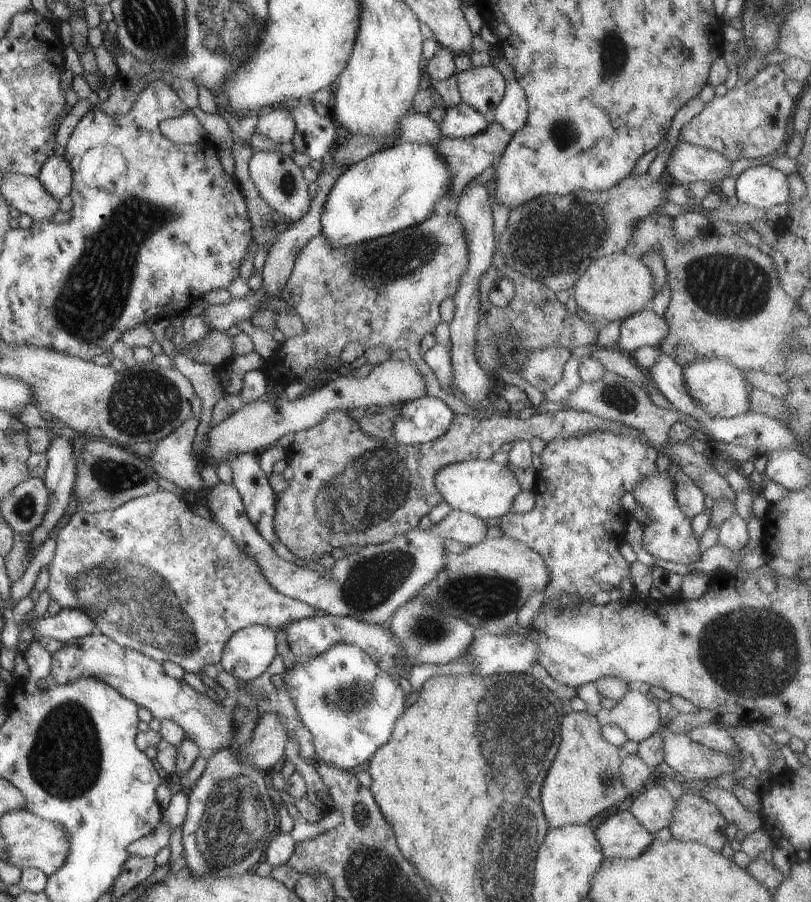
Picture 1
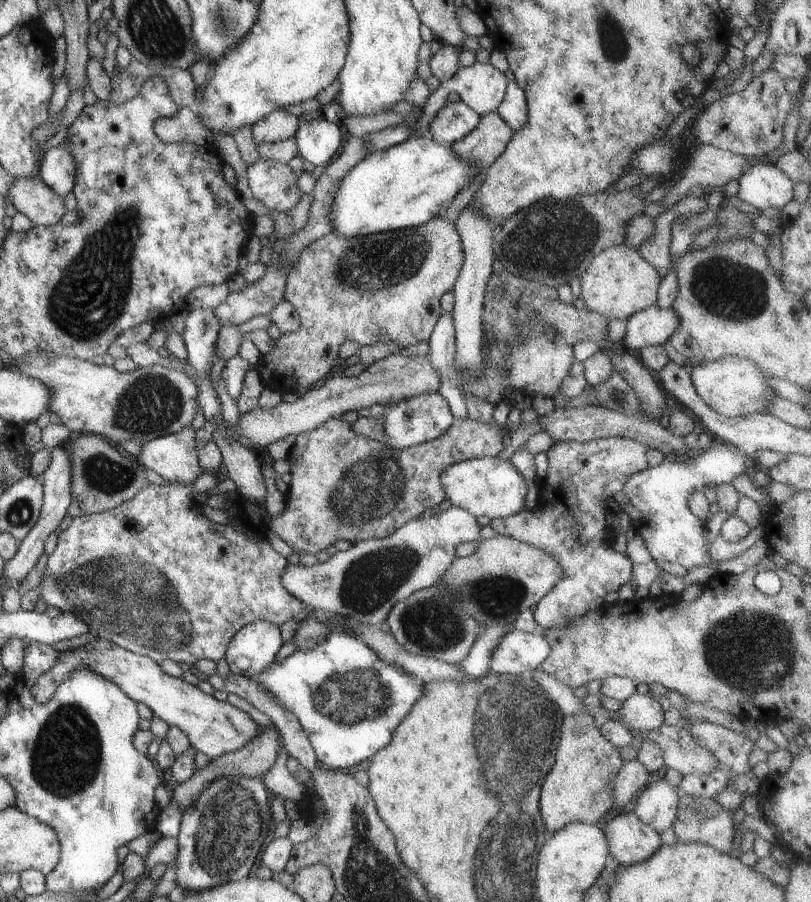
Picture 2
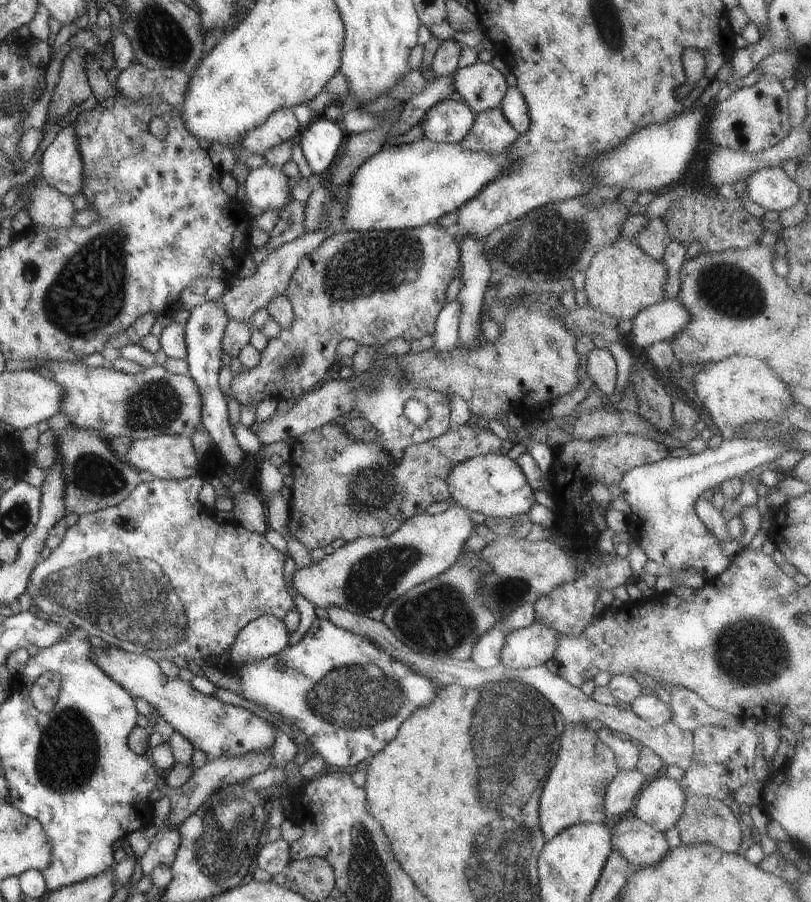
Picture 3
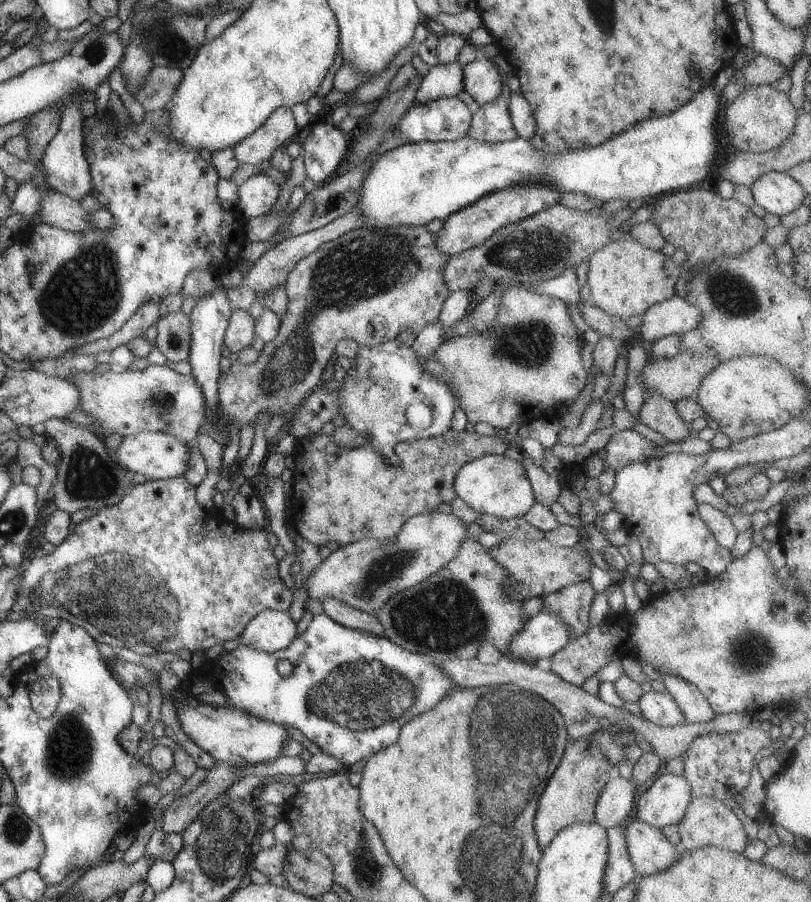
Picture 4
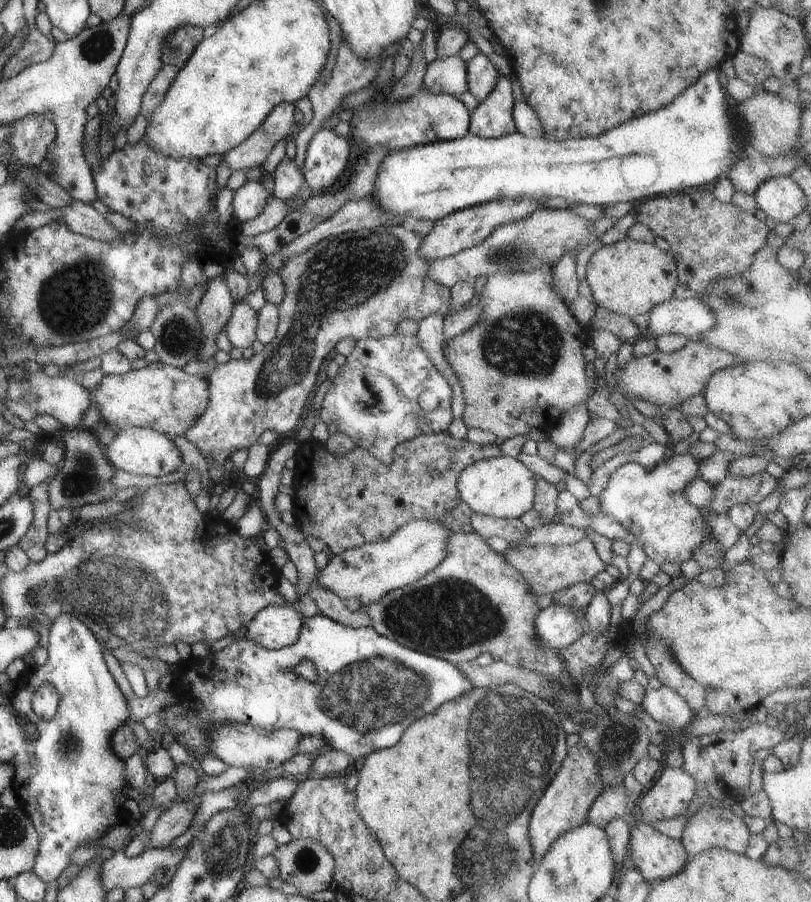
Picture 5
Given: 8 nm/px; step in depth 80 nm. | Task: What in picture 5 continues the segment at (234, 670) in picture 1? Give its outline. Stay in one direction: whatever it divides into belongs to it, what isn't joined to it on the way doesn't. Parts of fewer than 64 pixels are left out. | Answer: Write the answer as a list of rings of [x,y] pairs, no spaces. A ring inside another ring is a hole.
[[[294,604],[267,605],[246,624],[243,638],[266,649],[278,649],[296,641],[302,622]]]

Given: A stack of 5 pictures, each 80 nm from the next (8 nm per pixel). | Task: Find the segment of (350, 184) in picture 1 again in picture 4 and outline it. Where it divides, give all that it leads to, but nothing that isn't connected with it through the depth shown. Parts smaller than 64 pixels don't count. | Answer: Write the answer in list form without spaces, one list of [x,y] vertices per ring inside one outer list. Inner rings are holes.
[[[709,83],[704,87],[701,87],[697,92],[695,92],[688,101],[676,108],[673,112],[640,120],[638,123],[632,124],[627,127],[624,131],[619,134],[613,135],[609,140],[599,145],[583,147],[580,149],[565,148],[559,153],[550,153],[546,151],[541,151],[536,149],[528,140],[522,139],[517,136],[510,141],[503,141],[502,143],[480,143],[476,140],[471,140],[467,135],[463,138],[454,141],[419,141],[414,143],[403,143],[402,145],[396,146],[391,150],[385,151],[381,156],[377,157],[369,167],[367,174],[363,177],[361,190],[359,193],[359,198],[356,202],[356,208],[360,214],[365,217],[362,220],[361,227],[367,227],[370,229],[380,229],[381,227],[396,227],[396,226],[410,226],[416,227],[417,225],[427,224],[430,220],[437,218],[437,220],[443,221],[445,217],[453,214],[456,210],[475,202],[477,198],[482,197],[484,194],[489,194],[490,192],[501,190],[513,185],[527,183],[545,183],[547,186],[553,185],[560,194],[570,192],[570,193],[581,193],[587,194],[587,196],[597,198],[597,200],[607,202],[611,198],[623,198],[633,200],[635,198],[649,198],[649,196],[655,196],[655,194],[663,194],[667,190],[677,190],[677,188],[687,188],[688,186],[694,185],[695,183],[703,180],[709,172],[709,166],[713,164],[713,158],[715,158],[716,152],[716,140],[715,134],[717,134],[717,126],[719,124],[719,92],[713,84]]]

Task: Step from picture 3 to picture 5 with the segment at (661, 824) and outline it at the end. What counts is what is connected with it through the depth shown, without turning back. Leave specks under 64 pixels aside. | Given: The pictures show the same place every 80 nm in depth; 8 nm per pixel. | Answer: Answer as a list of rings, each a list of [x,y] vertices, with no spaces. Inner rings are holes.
[[[665,766],[637,804],[642,821],[650,824],[685,814],[693,794],[696,794],[694,784],[694,778],[681,767]]]

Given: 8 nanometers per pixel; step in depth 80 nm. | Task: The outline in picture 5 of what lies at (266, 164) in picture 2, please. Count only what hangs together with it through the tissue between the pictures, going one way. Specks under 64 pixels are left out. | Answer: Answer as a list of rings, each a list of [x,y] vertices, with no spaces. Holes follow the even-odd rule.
[[[262,179],[246,181],[234,190],[231,210],[233,218],[238,222],[244,223],[254,219],[264,209],[267,199],[272,196],[262,182]]]

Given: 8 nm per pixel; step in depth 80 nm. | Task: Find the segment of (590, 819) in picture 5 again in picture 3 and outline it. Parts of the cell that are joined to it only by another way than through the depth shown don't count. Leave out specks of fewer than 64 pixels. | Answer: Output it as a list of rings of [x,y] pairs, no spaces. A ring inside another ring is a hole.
[[[635,767],[621,769],[607,783],[605,794],[603,795],[603,808],[606,816],[604,820],[610,819],[612,822],[620,820],[628,812],[628,808],[637,796],[641,784],[646,778]]]

